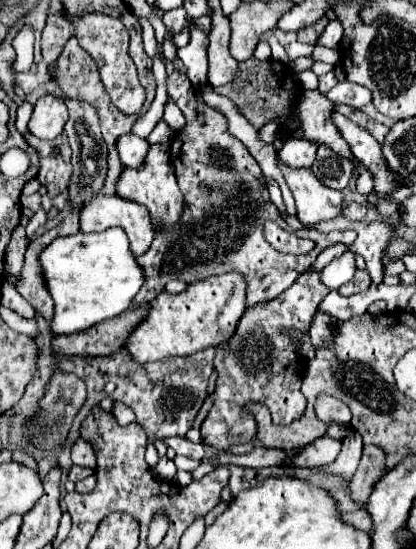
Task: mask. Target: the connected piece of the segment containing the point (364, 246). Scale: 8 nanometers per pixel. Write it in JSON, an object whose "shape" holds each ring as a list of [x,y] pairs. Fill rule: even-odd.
{"shape":[[[357,222],[357,240],[349,246],[349,250],[355,250],[365,258],[367,272],[375,284],[383,282],[381,254],[395,232],[397,226],[387,222]]]}

